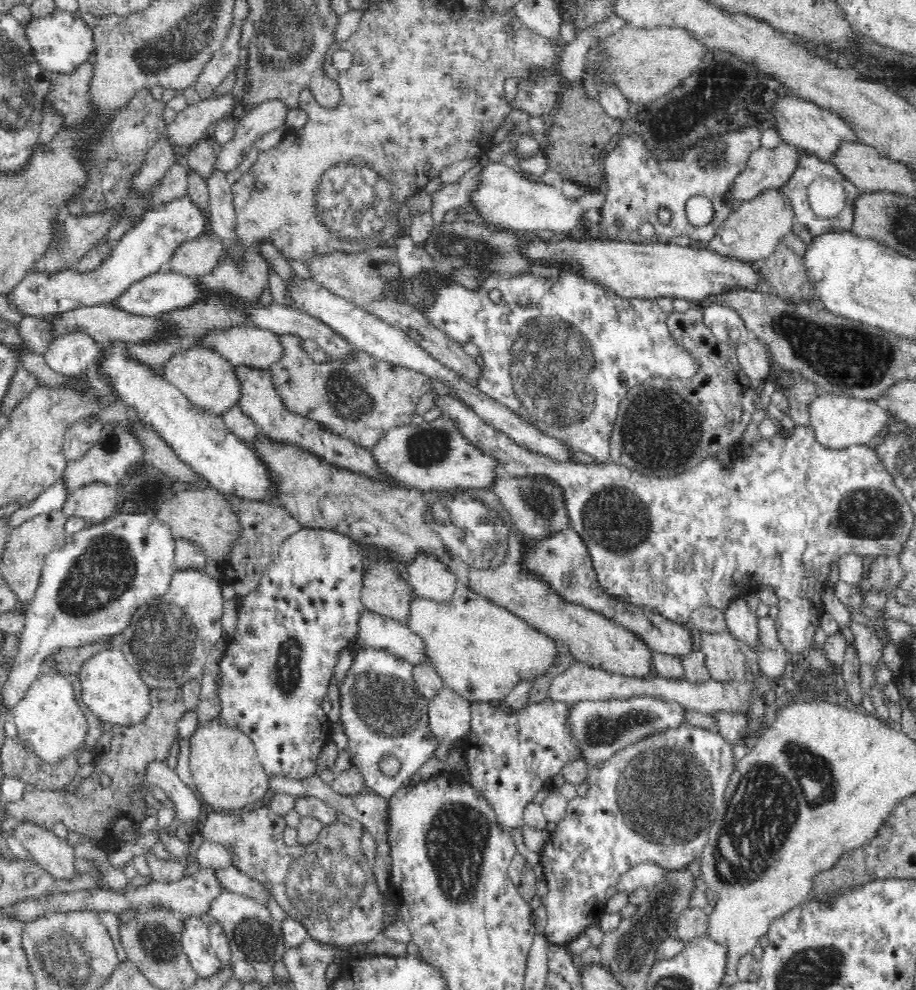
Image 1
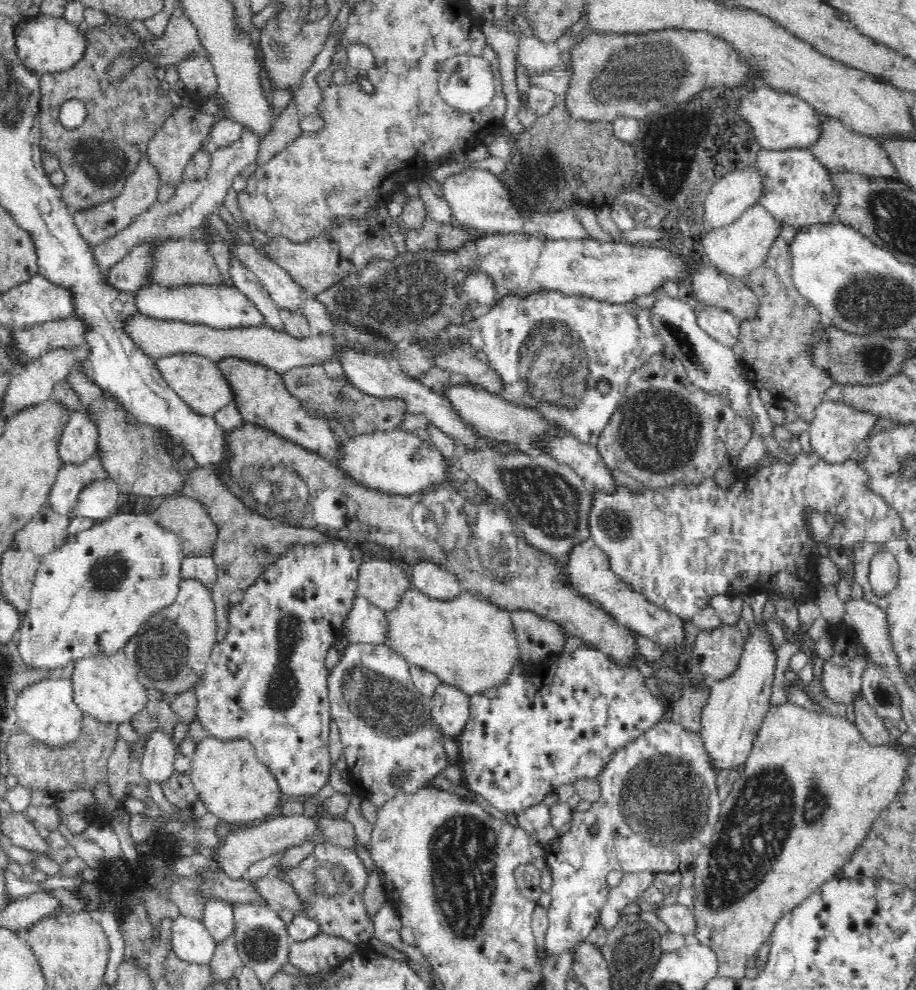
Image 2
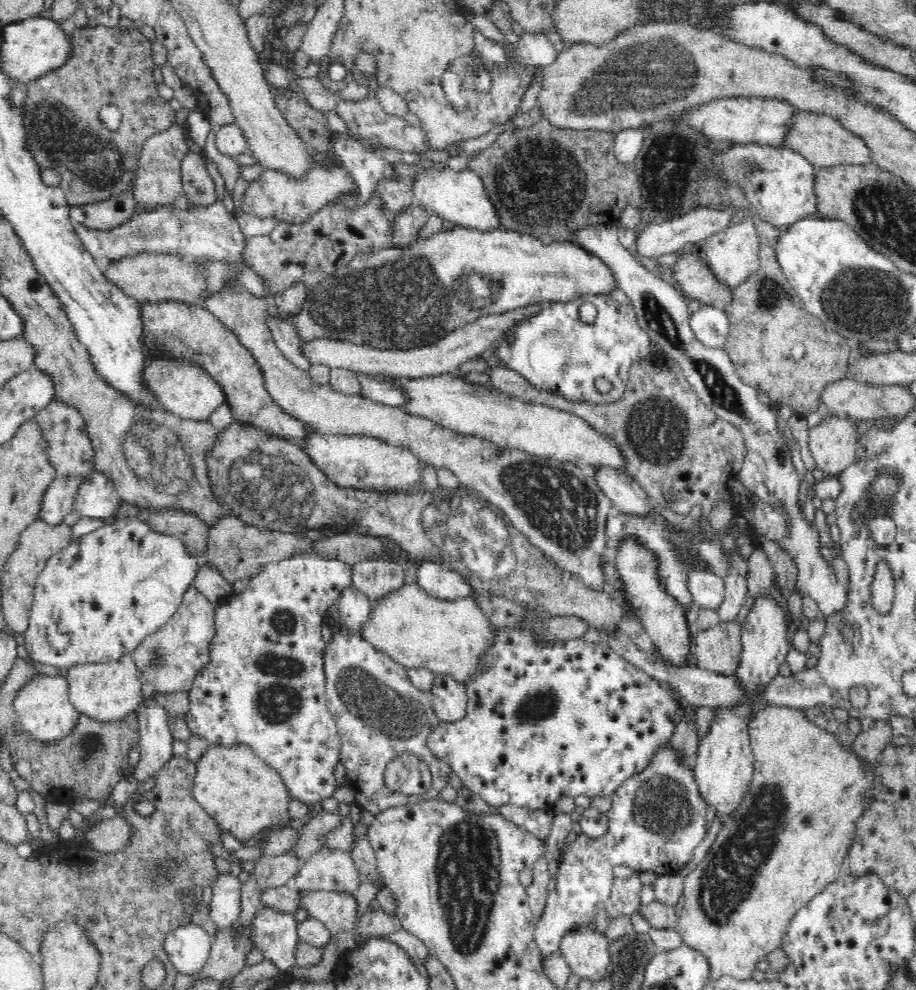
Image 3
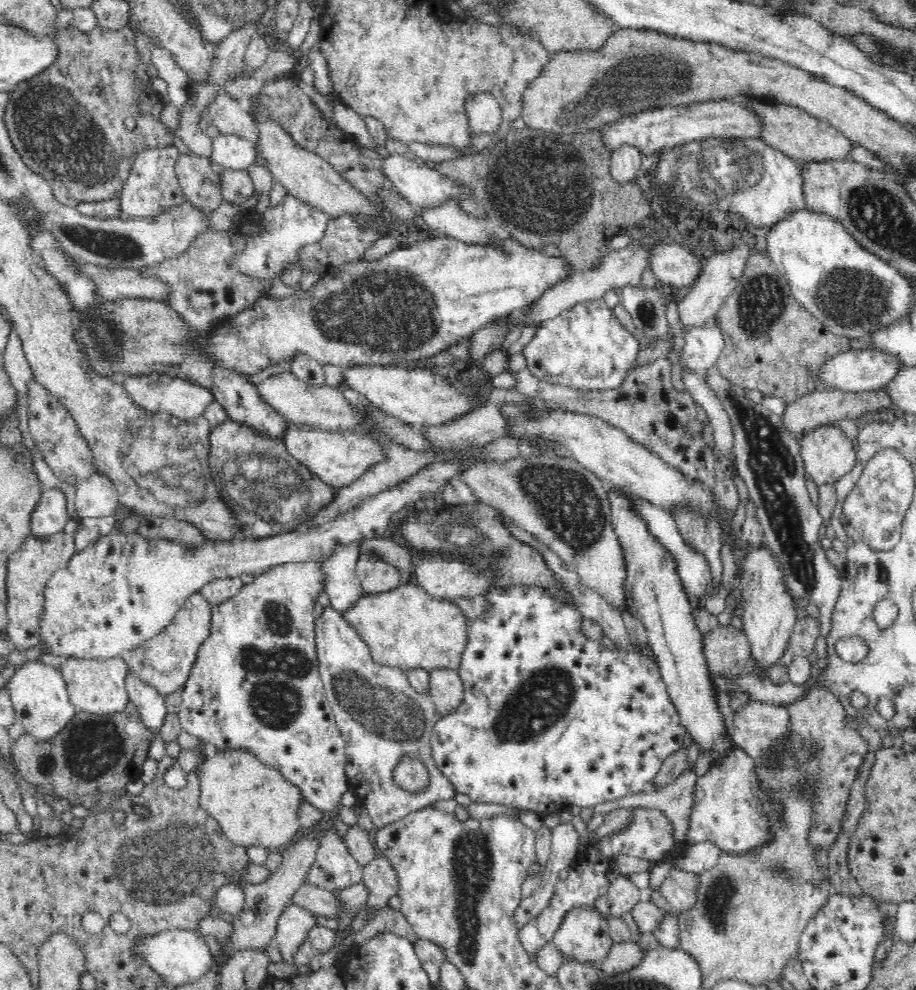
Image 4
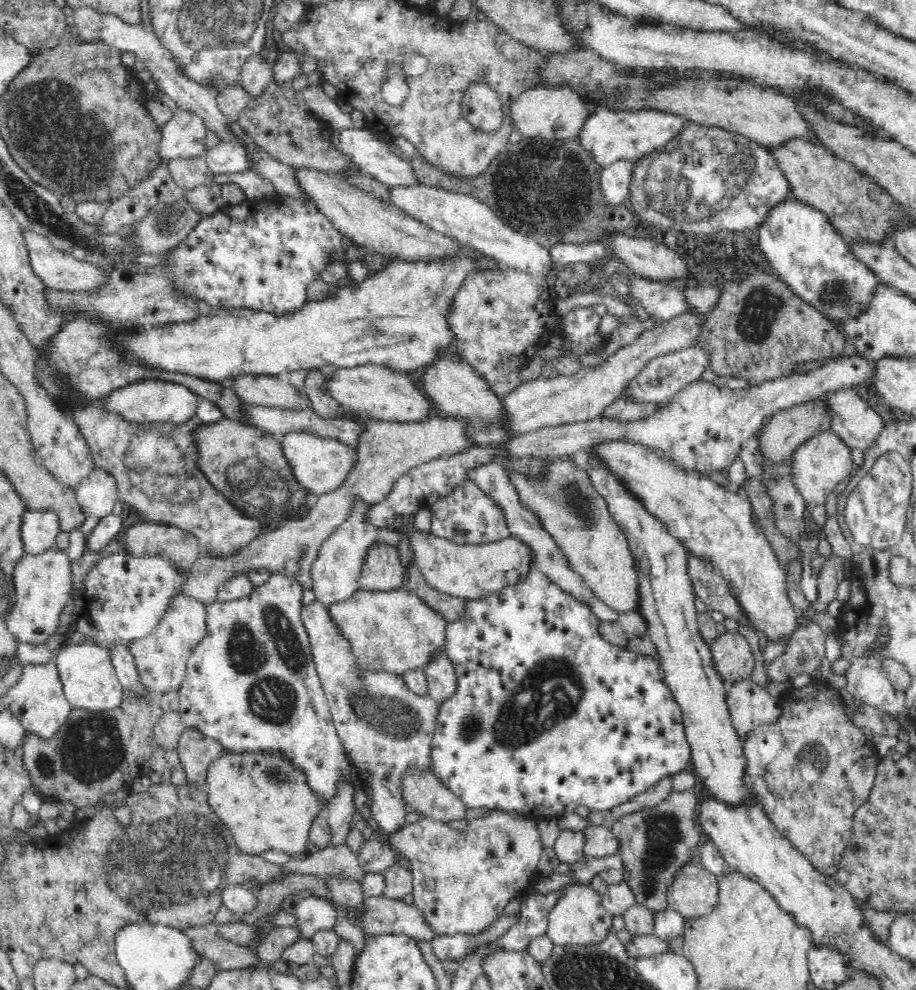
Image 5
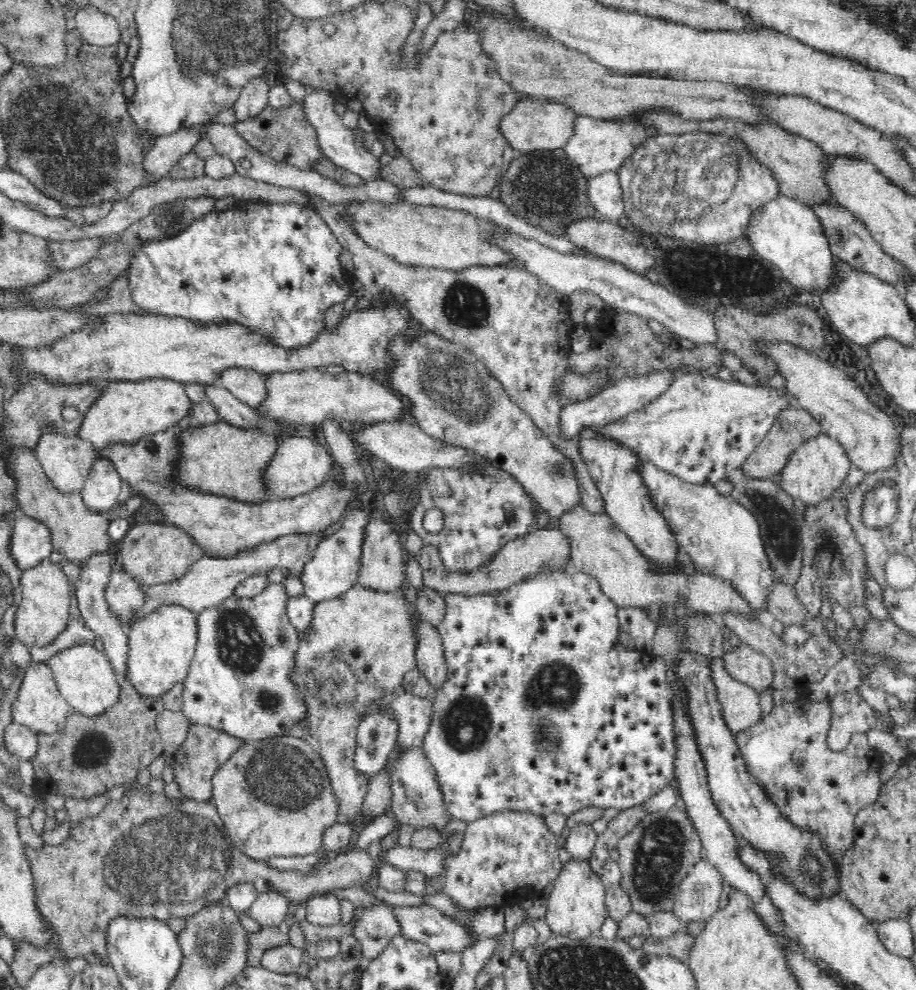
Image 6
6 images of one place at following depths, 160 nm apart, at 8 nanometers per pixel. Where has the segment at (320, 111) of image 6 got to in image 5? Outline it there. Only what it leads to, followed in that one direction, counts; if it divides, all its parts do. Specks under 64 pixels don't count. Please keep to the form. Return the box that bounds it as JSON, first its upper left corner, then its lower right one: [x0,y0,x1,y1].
[330,127,422,188]

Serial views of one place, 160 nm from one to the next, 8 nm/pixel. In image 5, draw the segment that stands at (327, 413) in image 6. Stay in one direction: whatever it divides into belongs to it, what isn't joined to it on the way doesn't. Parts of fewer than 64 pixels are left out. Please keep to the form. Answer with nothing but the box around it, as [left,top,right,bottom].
[182,364,474,605]

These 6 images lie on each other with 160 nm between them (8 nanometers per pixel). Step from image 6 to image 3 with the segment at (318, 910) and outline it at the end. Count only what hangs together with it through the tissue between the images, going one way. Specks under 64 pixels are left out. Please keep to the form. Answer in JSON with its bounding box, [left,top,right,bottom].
[247,907,300,974]

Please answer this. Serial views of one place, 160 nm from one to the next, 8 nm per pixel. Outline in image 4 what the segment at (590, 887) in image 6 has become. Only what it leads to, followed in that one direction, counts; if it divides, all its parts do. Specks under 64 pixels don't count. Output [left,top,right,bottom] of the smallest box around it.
[553,908,614,965]

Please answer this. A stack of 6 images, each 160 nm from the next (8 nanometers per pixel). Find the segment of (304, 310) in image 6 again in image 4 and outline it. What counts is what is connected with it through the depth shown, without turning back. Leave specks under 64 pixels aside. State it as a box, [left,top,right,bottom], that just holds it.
[236,194,329,281]

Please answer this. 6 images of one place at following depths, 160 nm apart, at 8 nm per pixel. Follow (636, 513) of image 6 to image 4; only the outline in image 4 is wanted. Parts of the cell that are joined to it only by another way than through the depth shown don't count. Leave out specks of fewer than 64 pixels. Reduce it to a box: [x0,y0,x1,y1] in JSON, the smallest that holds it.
[610,490,732,758]

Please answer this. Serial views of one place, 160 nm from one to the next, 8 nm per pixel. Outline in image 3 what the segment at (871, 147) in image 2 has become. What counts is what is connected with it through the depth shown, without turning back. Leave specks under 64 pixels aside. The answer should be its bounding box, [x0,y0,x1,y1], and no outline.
[784,111,872,169]

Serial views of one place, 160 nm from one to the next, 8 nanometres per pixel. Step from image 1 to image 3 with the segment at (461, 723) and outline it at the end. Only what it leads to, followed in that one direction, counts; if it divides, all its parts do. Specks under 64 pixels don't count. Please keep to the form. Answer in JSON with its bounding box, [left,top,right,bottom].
[428,674,468,723]

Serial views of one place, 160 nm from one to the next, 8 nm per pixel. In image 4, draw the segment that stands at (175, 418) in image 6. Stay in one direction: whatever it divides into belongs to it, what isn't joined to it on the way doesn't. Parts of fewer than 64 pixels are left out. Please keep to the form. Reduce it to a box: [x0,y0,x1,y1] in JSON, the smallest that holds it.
[120,373,215,420]

